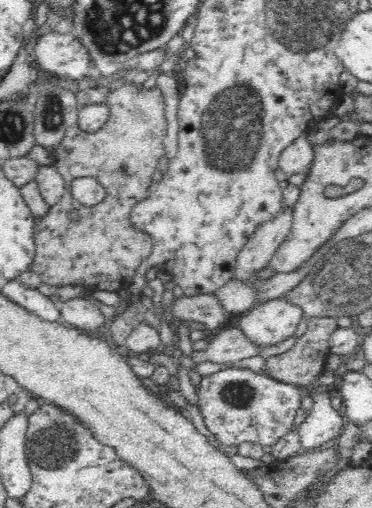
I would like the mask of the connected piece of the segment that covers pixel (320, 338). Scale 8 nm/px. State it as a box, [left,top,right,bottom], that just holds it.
[265,315,338,386]

